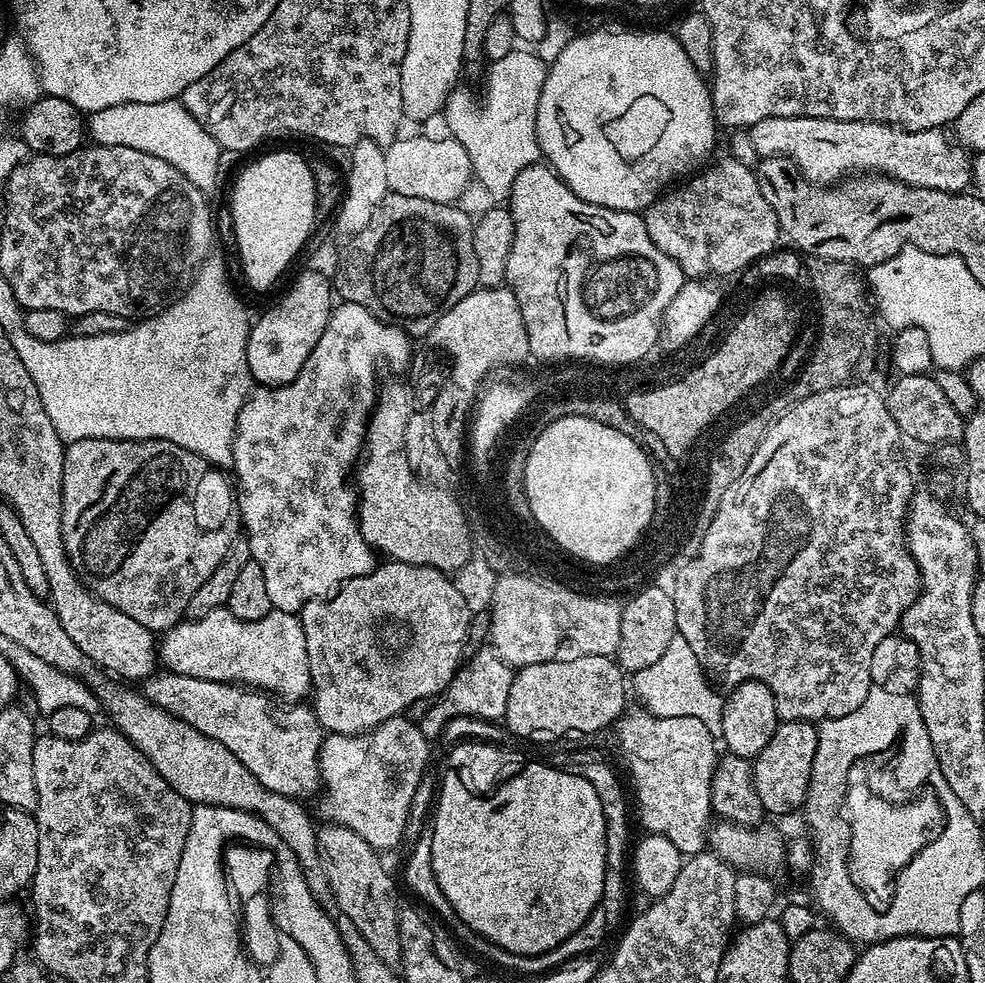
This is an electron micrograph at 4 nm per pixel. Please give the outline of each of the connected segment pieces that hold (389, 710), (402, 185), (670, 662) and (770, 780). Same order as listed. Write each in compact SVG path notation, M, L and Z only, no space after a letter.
M397 560L377 563L376 569L370 574L362 574L358 578L347 580L331 596L322 600L306 602L298 615L302 622L302 634L306 634L306 658L310 658L310 678L312 679L310 700L314 705L316 721L320 723L320 727L325 733L338 732L347 736L369 732L371 728L377 728L382 721L407 713L406 710L411 704L416 704L419 700L426 699L427 696L439 697L440 693L448 687L453 674L462 663L460 655L466 652L468 626L473 617L473 614L468 612L462 596L455 588L453 577L449 573L439 572L437 568L427 568Z
M432 136L397 138L384 148L386 182L389 193L406 198L426 198L439 204L455 205L456 200L473 183L470 154L451 138L435 140Z
M678 634L670 638L670 646L646 670L635 673L636 696L641 700L643 707L653 716L662 718L686 718L697 720L710 730L710 734L719 737L722 730L722 710L724 709L724 696L710 683L702 665L698 662L698 654L690 647L690 642Z
M786 720L777 727L776 733L762 746L762 750L751 761L752 785L762 802L765 813L771 816L788 816L792 811L803 809L804 800L808 797L810 770L814 766L814 750L818 746L816 737L817 725L807 720Z

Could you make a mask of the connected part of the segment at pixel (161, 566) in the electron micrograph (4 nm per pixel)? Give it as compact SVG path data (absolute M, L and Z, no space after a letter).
M85 438L73 440L64 450L64 473L62 474L62 542L66 546L68 561L72 569L83 580L84 585L98 598L102 598L110 606L122 610L122 614L130 614L134 622L142 622L154 634L163 634L185 619L186 602L198 591L198 586L218 570L218 562L226 558L230 546L241 535L242 525L236 506L234 484L224 477L225 473L216 465L203 460L198 454L186 450L182 446L174 446L174 442L165 440L111 440L110 438Z

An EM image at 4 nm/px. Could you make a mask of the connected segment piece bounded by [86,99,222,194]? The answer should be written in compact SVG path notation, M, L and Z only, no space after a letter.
M177 99L158 103L119 103L94 111L87 117L86 132L95 144L128 146L162 158L205 194L211 193L218 182L221 146Z

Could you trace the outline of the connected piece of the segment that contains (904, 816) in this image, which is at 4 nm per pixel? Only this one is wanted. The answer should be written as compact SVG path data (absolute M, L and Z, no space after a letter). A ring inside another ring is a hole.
M864 774L864 788L856 786L854 790L850 790L846 786L844 792L844 812L846 818L852 824L854 830L854 842L860 842L860 846L874 846L876 850L872 856L872 864L868 862L866 870L860 870L860 874L864 872L864 876L858 878L882 878L884 876L884 892L886 898L872 898L872 896L860 896L866 904L872 906L872 912L882 916L890 916L892 914L892 878L900 878L904 874L908 874L908 856L928 838L936 836L936 832L940 830L940 820L946 820L950 814L942 814L942 788L934 788L930 792L930 798L924 800L922 804L916 806L908 806L908 808L894 808L888 806L880 800L876 800L868 790L866 790L866 774ZM872 866L872 870L870 870Z

